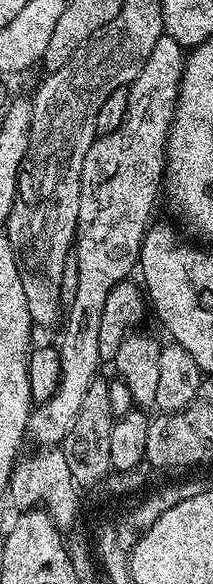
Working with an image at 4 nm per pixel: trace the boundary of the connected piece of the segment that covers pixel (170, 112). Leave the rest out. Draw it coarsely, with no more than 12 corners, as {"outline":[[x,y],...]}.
{"outline":[[154,43],[126,119],[82,163],[78,292],[58,380],[28,416],[66,439],[102,365],[106,295],[133,276],[166,175],[186,50]]}

